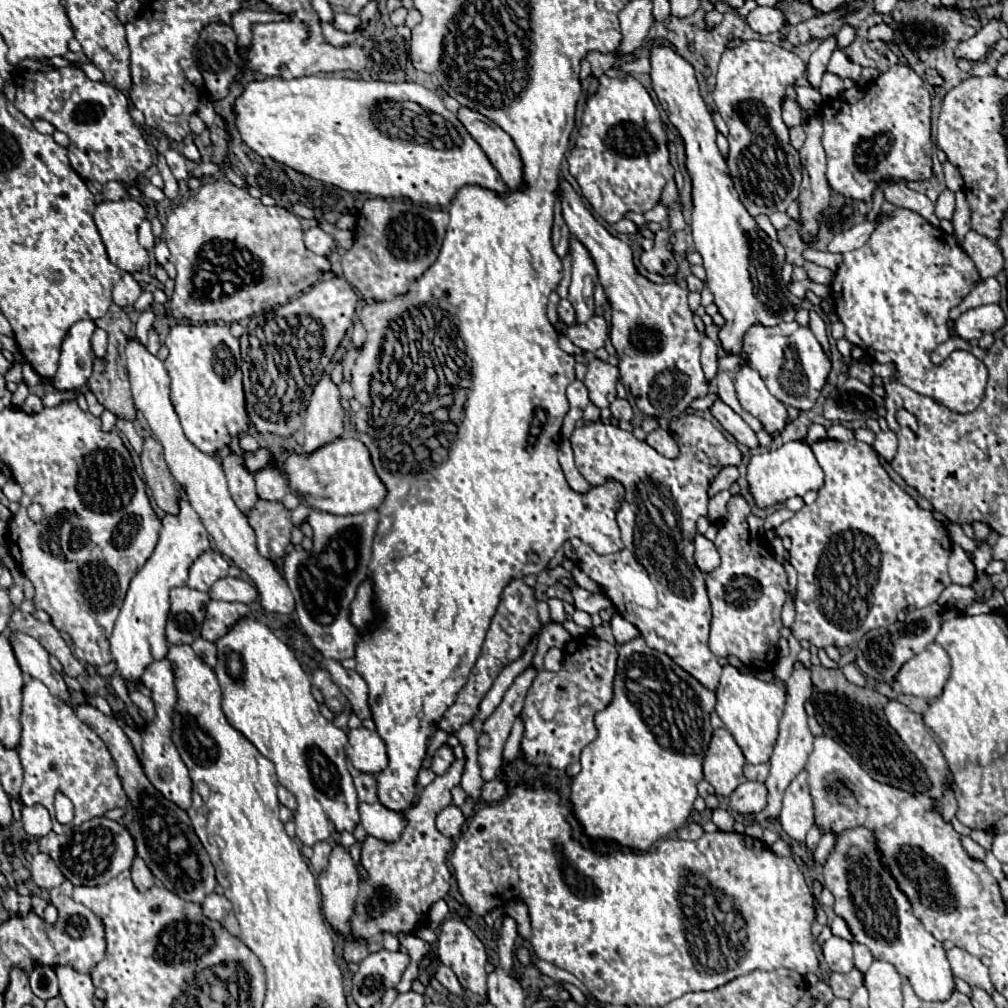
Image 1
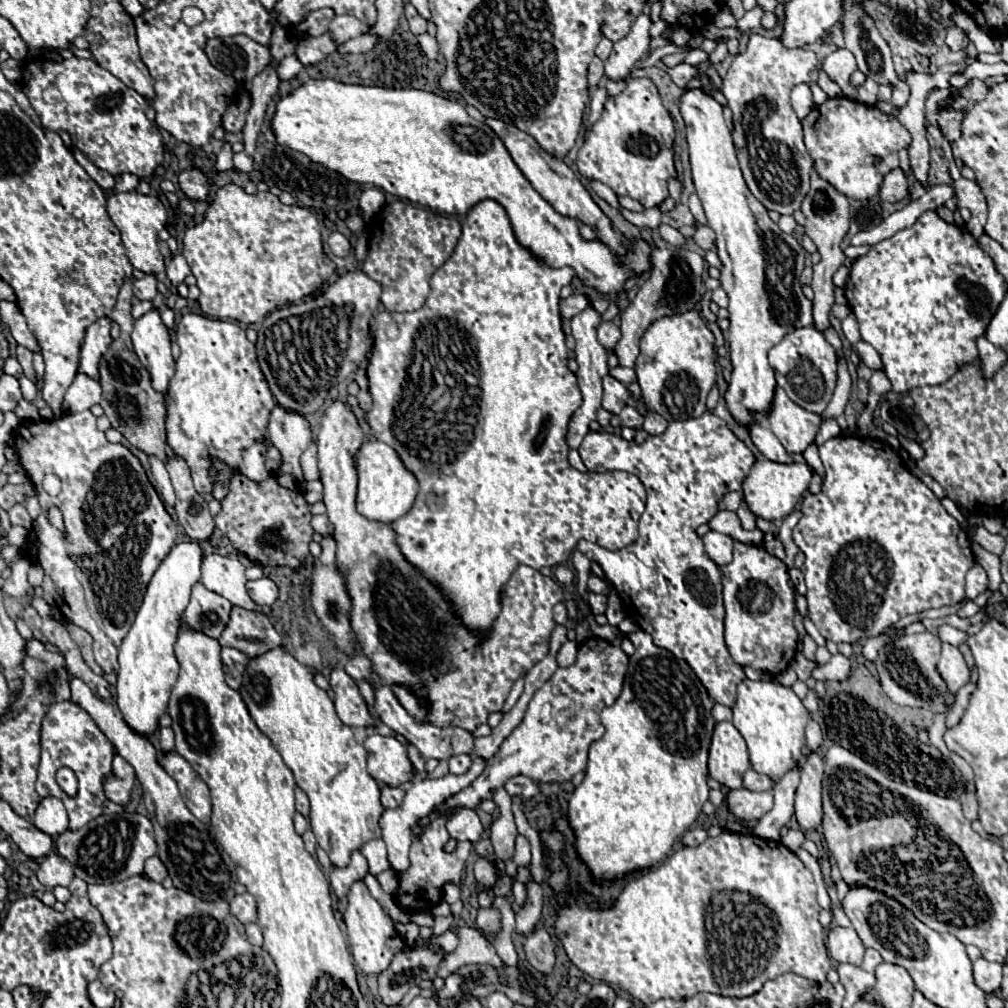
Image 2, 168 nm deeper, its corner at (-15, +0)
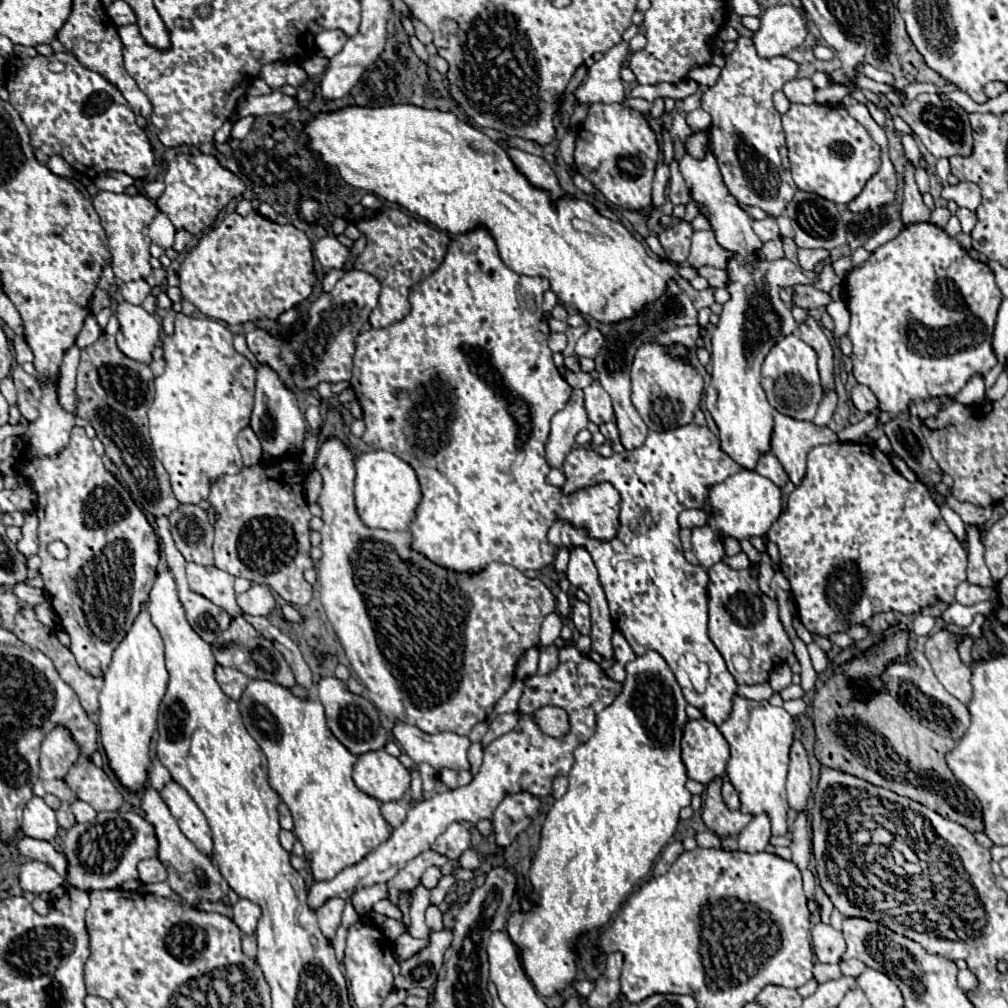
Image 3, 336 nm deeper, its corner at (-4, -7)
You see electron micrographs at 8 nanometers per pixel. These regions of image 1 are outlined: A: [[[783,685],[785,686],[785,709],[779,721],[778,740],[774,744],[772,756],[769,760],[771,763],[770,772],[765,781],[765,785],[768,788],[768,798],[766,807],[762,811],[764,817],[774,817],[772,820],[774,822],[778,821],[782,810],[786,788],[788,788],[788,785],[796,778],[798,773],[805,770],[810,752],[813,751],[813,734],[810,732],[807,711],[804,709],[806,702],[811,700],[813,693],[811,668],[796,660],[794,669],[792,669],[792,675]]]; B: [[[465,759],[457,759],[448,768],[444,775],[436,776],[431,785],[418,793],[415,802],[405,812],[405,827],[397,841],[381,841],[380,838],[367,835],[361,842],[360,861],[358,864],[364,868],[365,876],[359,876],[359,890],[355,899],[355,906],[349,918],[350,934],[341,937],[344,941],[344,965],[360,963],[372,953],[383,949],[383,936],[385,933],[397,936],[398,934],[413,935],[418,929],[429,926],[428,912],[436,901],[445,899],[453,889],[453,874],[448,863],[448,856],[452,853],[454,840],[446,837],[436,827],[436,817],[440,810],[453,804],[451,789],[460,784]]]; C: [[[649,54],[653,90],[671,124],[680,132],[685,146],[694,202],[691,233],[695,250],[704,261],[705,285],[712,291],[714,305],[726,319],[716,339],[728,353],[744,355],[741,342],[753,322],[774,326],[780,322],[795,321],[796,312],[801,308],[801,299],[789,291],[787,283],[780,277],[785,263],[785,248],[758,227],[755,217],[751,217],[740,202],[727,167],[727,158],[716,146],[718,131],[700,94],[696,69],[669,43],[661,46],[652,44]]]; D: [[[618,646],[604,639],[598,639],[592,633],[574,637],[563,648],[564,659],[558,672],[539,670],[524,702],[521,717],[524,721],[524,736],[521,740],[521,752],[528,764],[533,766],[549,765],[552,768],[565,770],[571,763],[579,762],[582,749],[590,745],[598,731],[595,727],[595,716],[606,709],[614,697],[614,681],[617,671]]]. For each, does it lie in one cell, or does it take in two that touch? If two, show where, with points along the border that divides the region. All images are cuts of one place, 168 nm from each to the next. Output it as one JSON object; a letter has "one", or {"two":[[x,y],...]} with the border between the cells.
{"A":"one","B":"one","C":"one","D":"one"}

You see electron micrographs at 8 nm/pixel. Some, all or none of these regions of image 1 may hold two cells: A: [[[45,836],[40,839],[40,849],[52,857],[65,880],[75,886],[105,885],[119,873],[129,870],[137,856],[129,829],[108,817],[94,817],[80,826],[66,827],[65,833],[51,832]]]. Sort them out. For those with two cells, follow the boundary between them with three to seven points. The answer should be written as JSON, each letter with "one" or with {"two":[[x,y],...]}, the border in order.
{"A":"one"}

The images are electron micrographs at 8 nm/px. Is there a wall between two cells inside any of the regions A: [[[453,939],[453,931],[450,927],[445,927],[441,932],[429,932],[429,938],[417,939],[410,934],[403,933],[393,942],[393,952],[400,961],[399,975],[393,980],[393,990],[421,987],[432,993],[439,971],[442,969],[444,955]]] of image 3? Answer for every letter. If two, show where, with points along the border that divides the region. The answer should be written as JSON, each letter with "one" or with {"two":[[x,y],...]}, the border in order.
{"A":{"two":[[429,938],[430,942],[425,947],[400,962]]}}

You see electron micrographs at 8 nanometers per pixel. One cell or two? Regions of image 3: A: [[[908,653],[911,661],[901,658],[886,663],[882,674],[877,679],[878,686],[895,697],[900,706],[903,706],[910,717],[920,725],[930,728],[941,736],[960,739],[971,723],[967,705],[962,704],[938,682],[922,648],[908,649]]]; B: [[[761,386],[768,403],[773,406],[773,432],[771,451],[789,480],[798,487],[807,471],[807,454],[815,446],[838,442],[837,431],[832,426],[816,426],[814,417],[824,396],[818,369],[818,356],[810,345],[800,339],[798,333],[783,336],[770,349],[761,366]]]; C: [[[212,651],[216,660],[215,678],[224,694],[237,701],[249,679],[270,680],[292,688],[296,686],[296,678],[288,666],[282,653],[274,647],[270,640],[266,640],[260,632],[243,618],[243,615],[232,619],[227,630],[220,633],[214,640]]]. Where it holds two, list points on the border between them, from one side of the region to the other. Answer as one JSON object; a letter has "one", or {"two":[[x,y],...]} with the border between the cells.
{"A":"one","B":{"two":[[775,411],[780,411],[796,419],[813,421]]},"C":{"two":[[217,664],[235,667],[249,678]]}}

